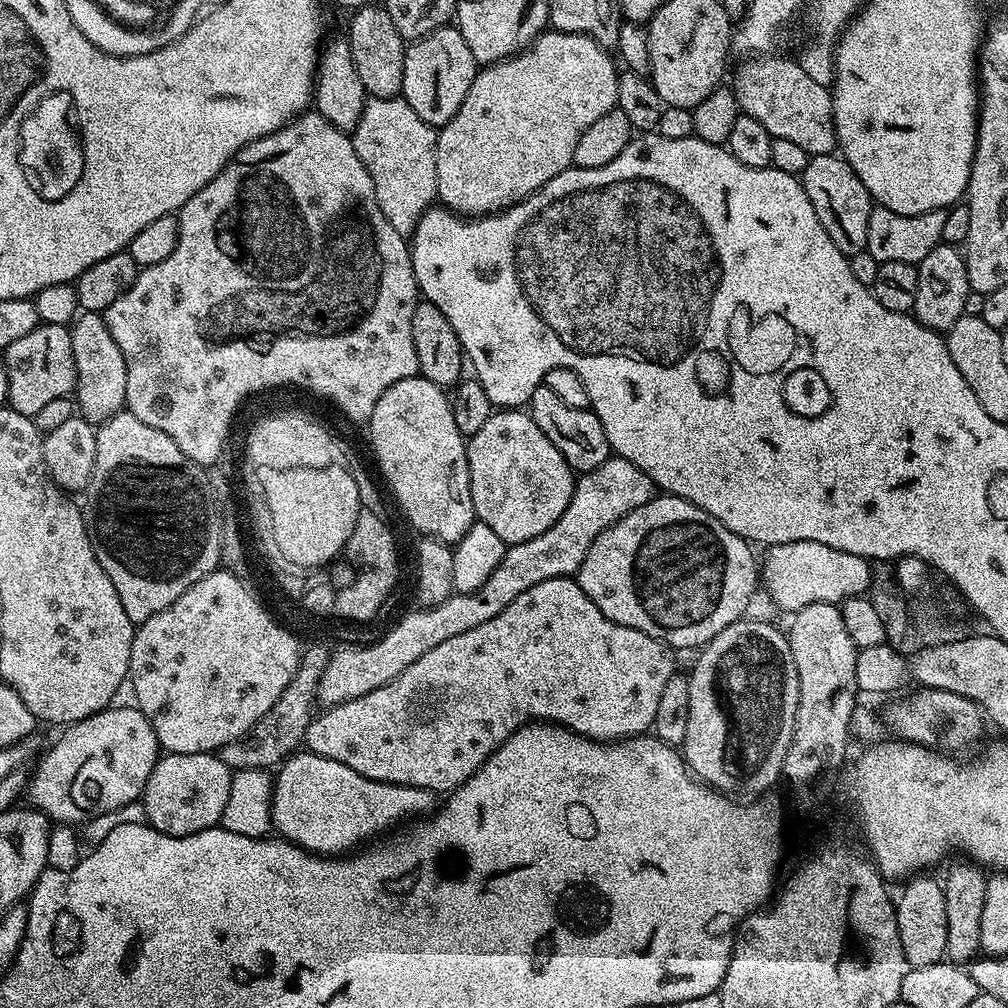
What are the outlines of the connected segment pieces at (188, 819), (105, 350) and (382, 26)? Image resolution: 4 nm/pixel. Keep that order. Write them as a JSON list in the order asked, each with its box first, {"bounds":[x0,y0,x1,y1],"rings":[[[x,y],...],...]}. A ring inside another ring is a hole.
[{"bounds":[143,752,233,836],"rings":[[[216,752],[161,755],[144,787],[143,819],[162,834],[171,836],[198,834],[207,828],[217,827],[230,798],[233,775],[233,769],[228,768]]]},{"bounds":[70,311,126,422],"rings":[[[81,311],[70,325],[70,346],[74,346],[76,386],[74,404],[85,420],[103,422],[125,407],[126,358],[118,350],[118,342],[110,335],[103,315]]]},{"bounds":[346,2,406,100],"rings":[[[372,2],[351,13],[352,21],[348,24],[346,39],[350,46],[350,54],[354,62],[354,70],[358,70],[358,78],[362,78],[365,93],[371,99],[385,100],[397,98],[403,93],[404,49],[406,42],[394,30],[394,22],[390,22],[390,14],[382,6],[376,8]]]}]

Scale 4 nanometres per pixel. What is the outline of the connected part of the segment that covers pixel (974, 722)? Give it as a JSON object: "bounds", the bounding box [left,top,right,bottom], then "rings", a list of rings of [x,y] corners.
{"bounds":[882,687,986,754],"rings":[[[921,687],[918,692],[912,692],[901,700],[892,698],[882,711],[884,727],[889,733],[895,734],[901,740],[907,740],[910,744],[921,744],[926,748],[935,748],[945,754],[960,754],[963,748],[972,748],[979,745],[985,739],[984,724],[986,717],[979,704],[962,694],[951,693],[950,690]]]}

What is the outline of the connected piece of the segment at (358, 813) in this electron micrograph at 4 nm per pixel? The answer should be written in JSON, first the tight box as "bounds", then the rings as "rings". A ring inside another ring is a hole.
{"bounds":[271,750,437,854],"rings":[[[300,750],[279,765],[275,773],[271,827],[275,831],[277,828],[283,839],[308,852],[348,854],[359,849],[363,840],[371,841],[376,838],[371,836],[387,828],[395,829],[401,822],[431,813],[437,804],[437,797],[425,788],[371,780],[358,774],[358,770],[350,770],[350,766],[342,766],[342,762]]]}

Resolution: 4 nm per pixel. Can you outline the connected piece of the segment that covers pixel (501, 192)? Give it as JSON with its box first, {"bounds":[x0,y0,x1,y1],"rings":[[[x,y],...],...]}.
{"bounds":[436,30,618,218],"rings":[[[545,30],[524,51],[517,52],[507,60],[481,67],[476,73],[470,90],[466,90],[466,98],[462,98],[462,106],[458,106],[458,114],[454,114],[454,118],[450,118],[450,122],[446,122],[436,133],[436,194],[439,203],[452,212],[469,218],[502,212],[506,208],[513,208],[515,204],[520,204],[526,197],[533,196],[543,184],[550,182],[550,178],[573,167],[574,146],[578,146],[578,138],[582,138],[582,134],[586,134],[586,130],[590,130],[590,126],[594,126],[594,122],[598,122],[602,114],[616,108],[617,98],[618,64],[613,53],[582,34]]]}

